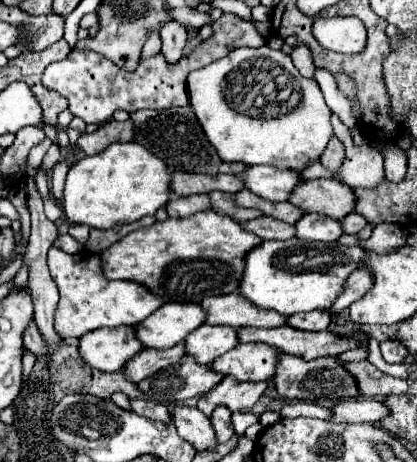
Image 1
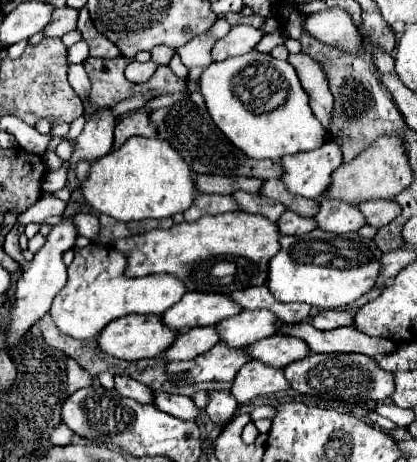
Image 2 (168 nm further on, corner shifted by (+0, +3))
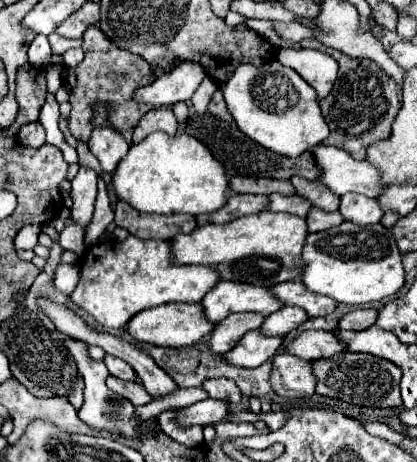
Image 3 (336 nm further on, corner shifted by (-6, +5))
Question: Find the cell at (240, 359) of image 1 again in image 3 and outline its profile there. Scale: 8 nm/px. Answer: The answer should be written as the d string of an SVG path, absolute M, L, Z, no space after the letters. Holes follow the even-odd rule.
M304 331L294 339L294 343L288 345L288 353L308 361L334 357L344 351L344 343L336 337L334 331Z

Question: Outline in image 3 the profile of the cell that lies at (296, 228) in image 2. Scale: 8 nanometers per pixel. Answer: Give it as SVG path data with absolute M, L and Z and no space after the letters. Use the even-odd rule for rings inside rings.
M312 207L310 213L308 213L308 217L306 217L306 223L308 223L308 229L314 233L314 231L326 231L330 227L342 225L344 223L344 217L340 217L340 211L328 213L328 211L322 211L322 209Z

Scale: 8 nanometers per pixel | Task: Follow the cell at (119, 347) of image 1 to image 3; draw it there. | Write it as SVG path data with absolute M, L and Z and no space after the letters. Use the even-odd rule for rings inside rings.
M158 305L156 309L148 309L144 313L138 313L136 317L132 317L132 321L128 323L128 333L142 341L142 343L152 343L152 345L160 345L160 347L186 347L186 345L194 345L196 341L208 337L208 333L212 333L212 329L216 327L216 323L208 321L204 317L202 305Z

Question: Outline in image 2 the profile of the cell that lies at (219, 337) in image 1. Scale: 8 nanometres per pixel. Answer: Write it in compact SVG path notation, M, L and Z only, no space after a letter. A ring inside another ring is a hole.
M244 309L238 315L216 323L214 327L218 331L220 343L240 349L252 345L258 339L274 335L280 327L280 321L266 309L256 309L256 311Z

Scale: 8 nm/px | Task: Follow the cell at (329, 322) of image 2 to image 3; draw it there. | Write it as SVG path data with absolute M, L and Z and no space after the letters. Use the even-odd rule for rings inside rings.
M356 309L340 319L340 329L348 331L364 331L376 323L378 309Z

